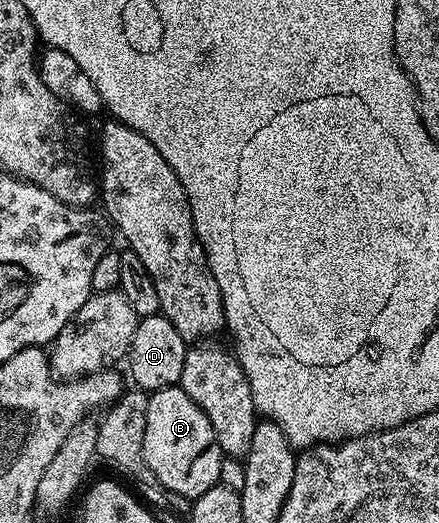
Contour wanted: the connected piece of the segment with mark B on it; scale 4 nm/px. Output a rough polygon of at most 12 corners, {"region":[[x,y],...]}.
{"region":[[181,387],[149,394],[144,463],[187,499],[219,484],[208,415]]}

